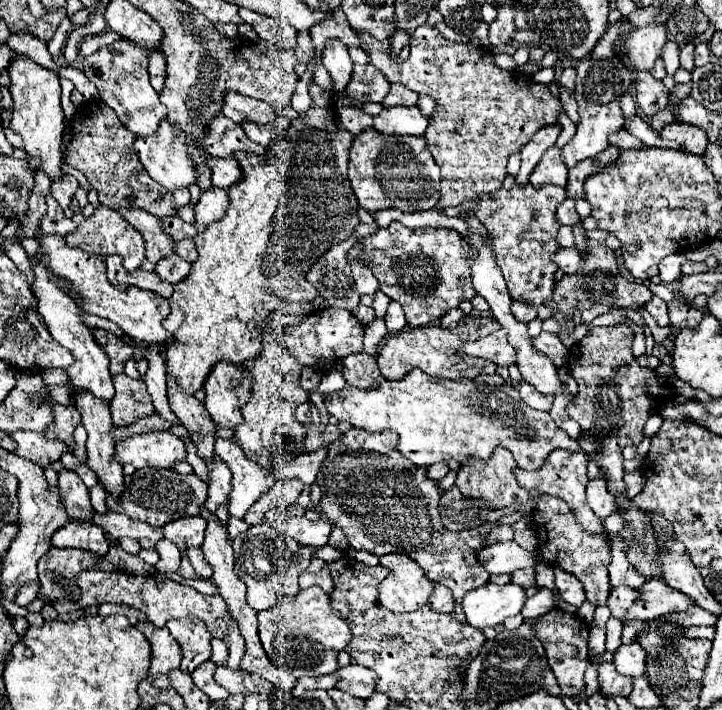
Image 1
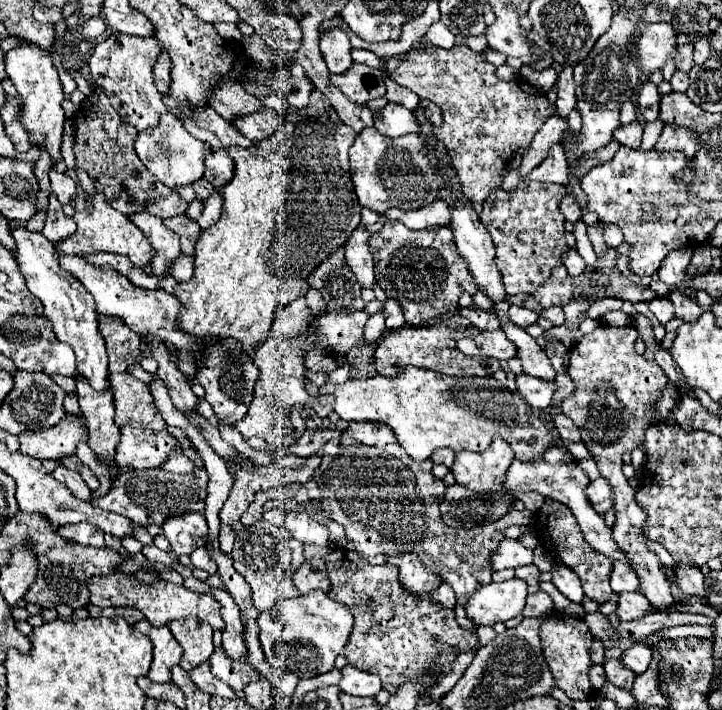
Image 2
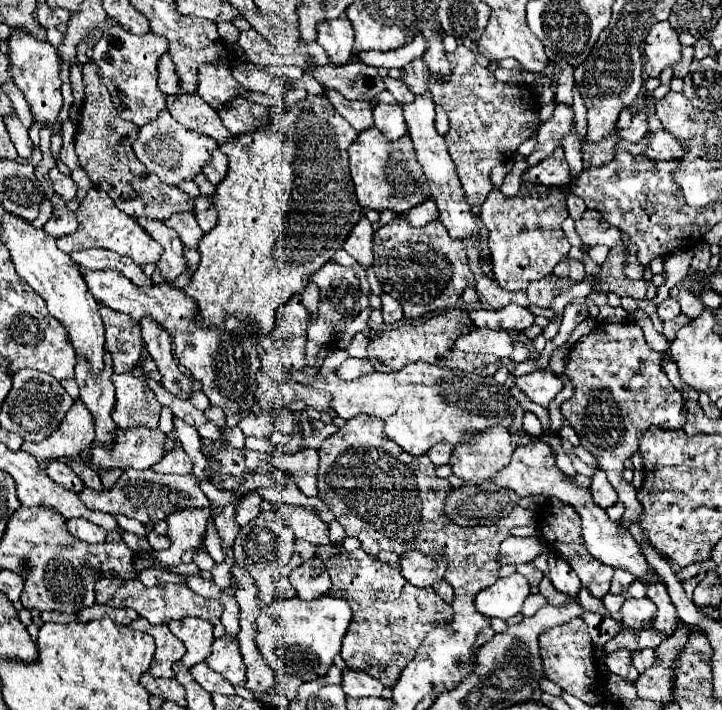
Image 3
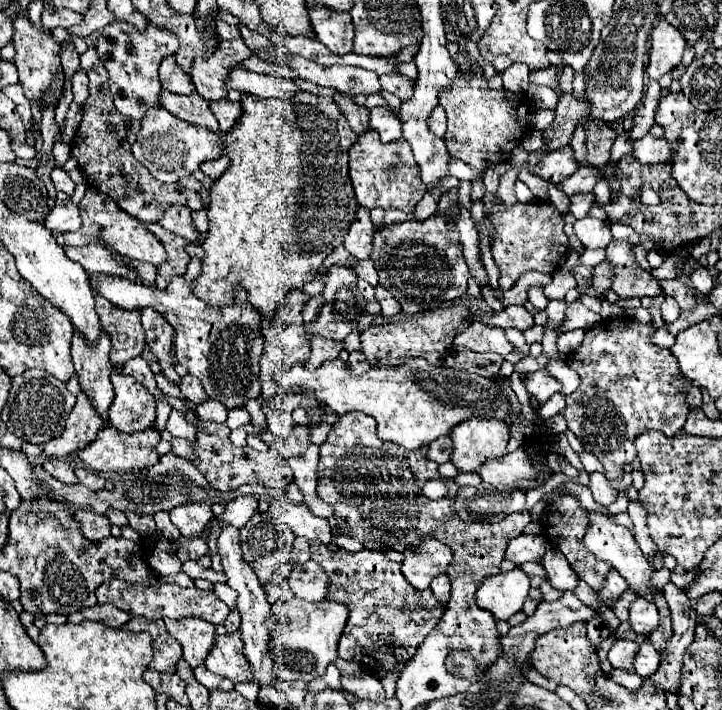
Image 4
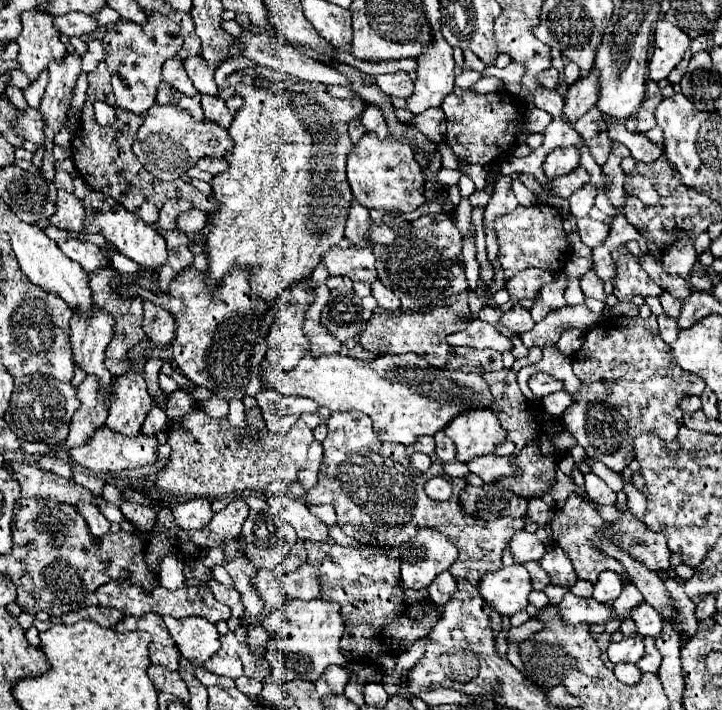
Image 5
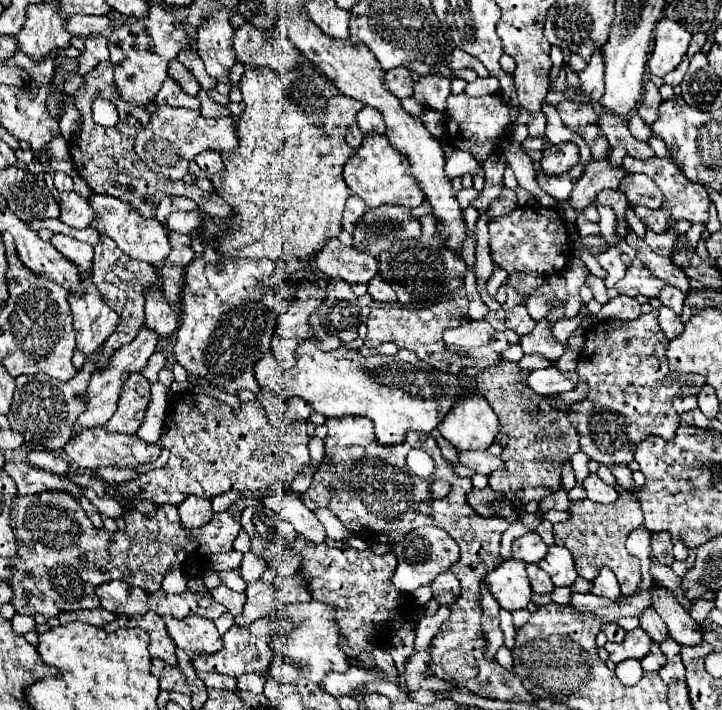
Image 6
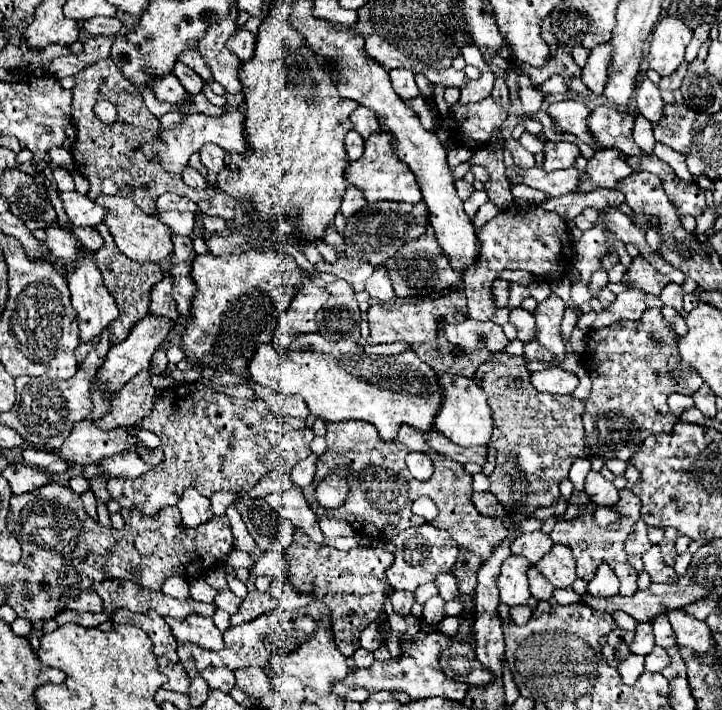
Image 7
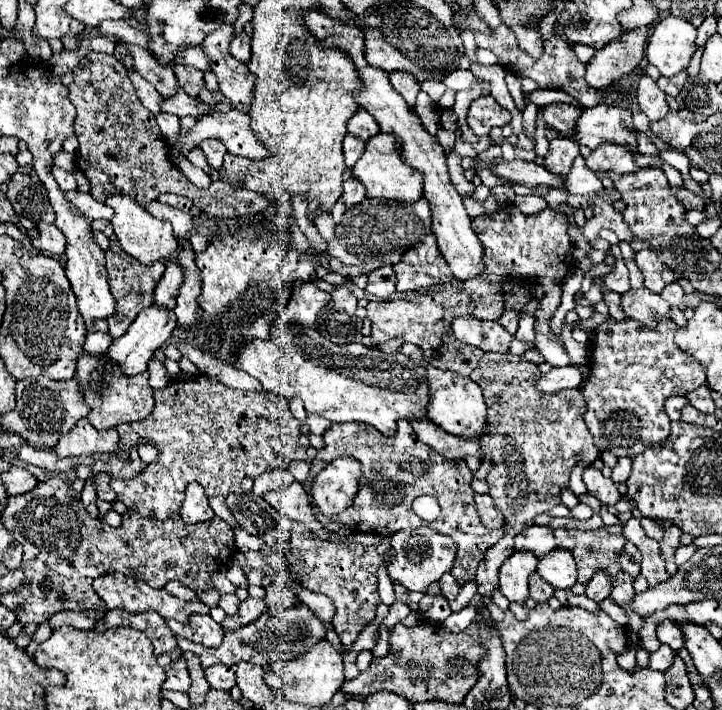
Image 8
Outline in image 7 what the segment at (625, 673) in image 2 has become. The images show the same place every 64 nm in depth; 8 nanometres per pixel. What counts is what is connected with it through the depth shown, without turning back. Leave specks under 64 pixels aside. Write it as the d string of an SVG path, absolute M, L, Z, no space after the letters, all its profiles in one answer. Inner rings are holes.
M652 620L638 624L638 626L636 626L636 638L634 638L634 642L630 644L632 654L642 654L642 656L646 656L646 654L652 652L654 646L656 646L656 642L654 642L654 636L652 636Z

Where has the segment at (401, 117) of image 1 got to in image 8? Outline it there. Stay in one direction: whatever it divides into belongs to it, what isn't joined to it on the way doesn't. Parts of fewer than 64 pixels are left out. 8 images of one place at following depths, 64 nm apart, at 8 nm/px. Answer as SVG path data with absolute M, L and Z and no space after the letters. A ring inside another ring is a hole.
M362 108L362 112L356 112L356 116L352 116L352 122L348 122L348 134L352 134L354 138L358 138L362 142L376 136L378 132L380 132L378 122L364 108Z

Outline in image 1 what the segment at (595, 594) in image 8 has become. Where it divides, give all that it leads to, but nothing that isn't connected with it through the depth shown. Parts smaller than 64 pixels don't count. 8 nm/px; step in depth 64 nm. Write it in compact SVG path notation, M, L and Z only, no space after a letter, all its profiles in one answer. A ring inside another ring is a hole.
M614 544L612 546L612 562L610 562L610 584L616 586L628 586L638 590L646 580L634 570L634 566L626 558L626 544Z

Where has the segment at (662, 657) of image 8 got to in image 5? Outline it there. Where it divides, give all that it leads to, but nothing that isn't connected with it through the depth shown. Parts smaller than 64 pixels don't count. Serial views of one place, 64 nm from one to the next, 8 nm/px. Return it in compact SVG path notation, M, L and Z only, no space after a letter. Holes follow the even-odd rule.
M644 638L644 644L646 644L646 652L644 652L644 658L638 662L638 668L642 672L656 672L660 668L660 662L662 662L662 656L660 652L656 650L656 644L652 638Z

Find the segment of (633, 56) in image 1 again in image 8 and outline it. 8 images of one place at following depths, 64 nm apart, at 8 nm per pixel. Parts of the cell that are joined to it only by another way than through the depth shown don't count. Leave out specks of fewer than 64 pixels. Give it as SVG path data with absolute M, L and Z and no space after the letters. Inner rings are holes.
M666 16L654 26L648 40L648 62L654 64L666 78L684 72L698 50L696 32L698 30L690 22L676 16Z

